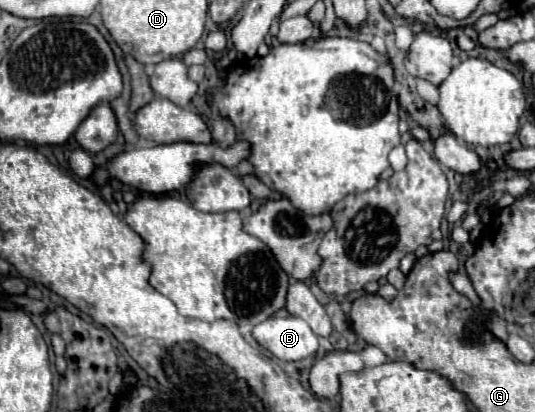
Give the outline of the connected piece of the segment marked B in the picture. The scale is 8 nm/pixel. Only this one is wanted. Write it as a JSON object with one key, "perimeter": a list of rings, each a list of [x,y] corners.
{"perimeter":[[[271,316],[253,328],[253,336],[275,358],[285,362],[303,360],[317,352],[317,336],[301,318]]]}

